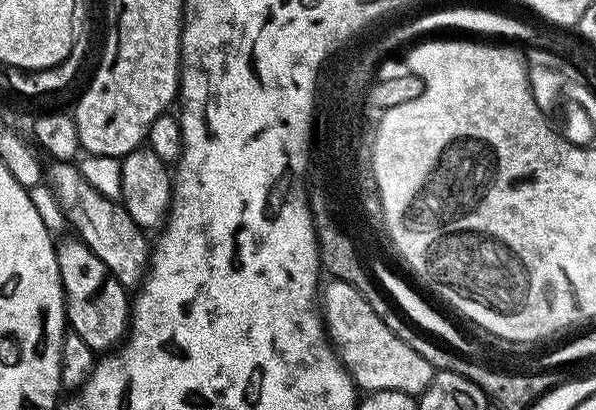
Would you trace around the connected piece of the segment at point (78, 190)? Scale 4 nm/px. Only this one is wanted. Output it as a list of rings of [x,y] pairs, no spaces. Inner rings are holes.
[[[51,161],[44,170],[44,182],[54,193],[58,206],[64,217],[70,221],[75,235],[82,242],[104,260],[110,276],[116,279],[121,286],[134,288],[141,283],[150,261],[151,243],[146,243],[147,231],[132,220],[125,205],[115,199],[104,196],[84,180],[81,169],[74,162]]]

